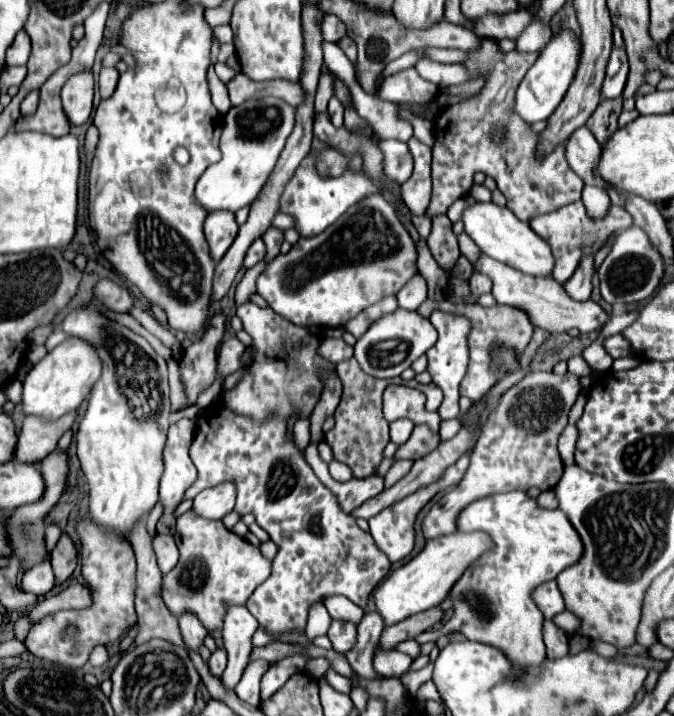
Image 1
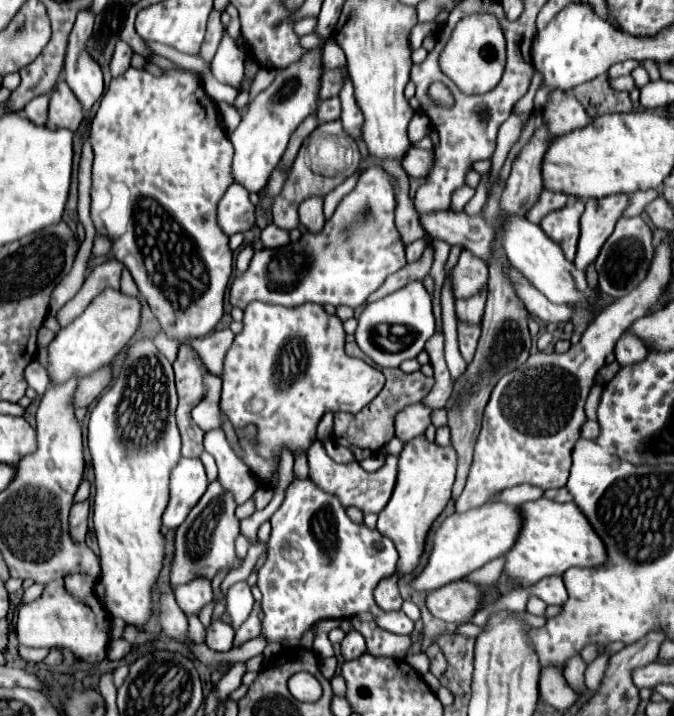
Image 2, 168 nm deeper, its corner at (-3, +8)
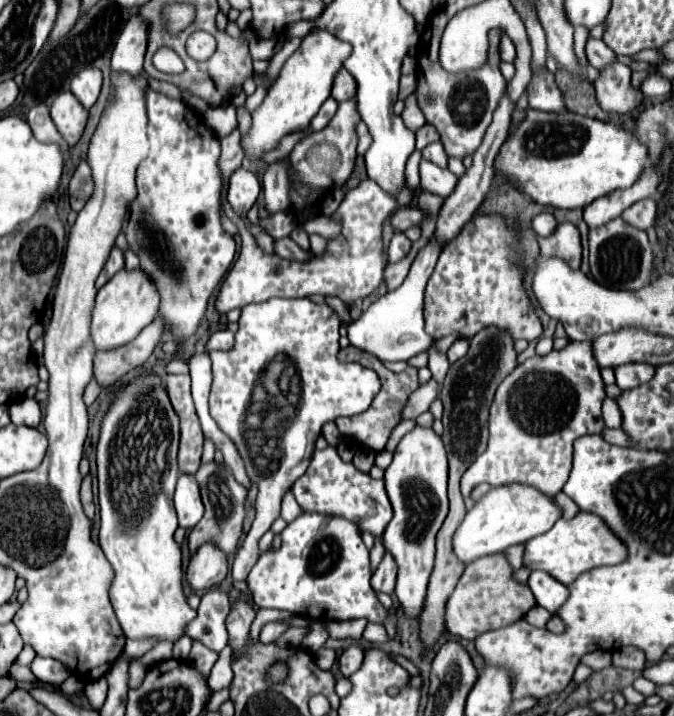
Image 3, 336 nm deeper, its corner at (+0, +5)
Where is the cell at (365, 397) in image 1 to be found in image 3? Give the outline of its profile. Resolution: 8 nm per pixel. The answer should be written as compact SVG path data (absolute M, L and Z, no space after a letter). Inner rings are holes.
M348 345L346 349L340 351L338 355L340 361L354 361L354 363L360 363L360 365L366 365L368 369L374 369L382 381L382 389L380 393L376 395L376 399L372 401L372 405L368 407L368 411L356 415L356 417L338 417L336 419L336 425L338 425L338 431L344 435L344 437L350 437L354 439L360 447L370 447L372 451L382 451L386 447L386 441L392 433L392 429L402 421L402 409L410 397L412 391L416 391L420 387L418 383L418 369L414 367L408 367L406 371L402 373L392 373L388 371L380 361L372 359L372 355L364 355L364 351Z

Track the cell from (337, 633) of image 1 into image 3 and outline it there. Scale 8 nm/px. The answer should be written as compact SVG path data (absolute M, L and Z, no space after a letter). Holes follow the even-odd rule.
M348 647L340 655L340 671L342 671L342 675L348 677L354 671L358 671L360 665L362 665L362 659L364 659L364 649L360 649L360 647Z

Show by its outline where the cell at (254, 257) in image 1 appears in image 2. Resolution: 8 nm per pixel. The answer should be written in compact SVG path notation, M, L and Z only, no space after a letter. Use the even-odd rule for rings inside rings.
M269 224L261 232L261 240L263 240L265 248L281 248L283 244L289 244L289 232L279 228L279 226L275 226L275 224Z

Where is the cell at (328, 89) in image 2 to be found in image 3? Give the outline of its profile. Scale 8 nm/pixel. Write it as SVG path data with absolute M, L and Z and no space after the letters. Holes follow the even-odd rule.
M342 67L336 77L334 77L334 85L332 85L332 97L340 103L340 101L348 101L354 99L356 95L356 81L352 79L352 75Z

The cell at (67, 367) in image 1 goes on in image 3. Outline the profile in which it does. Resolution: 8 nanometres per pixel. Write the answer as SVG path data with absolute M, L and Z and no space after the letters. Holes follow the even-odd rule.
M140 269L136 271L118 271L96 295L96 303L92 309L92 327L90 327L90 339L96 347L96 351L110 351L118 349L126 343L130 343L148 323L154 321L158 315L156 311L156 291L152 291L152 283L140 275Z

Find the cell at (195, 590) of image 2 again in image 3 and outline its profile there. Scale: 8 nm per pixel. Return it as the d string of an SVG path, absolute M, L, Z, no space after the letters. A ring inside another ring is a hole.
M204 545L188 565L186 583L194 593L200 593L218 585L226 577L226 573L228 573L228 557L218 547Z

